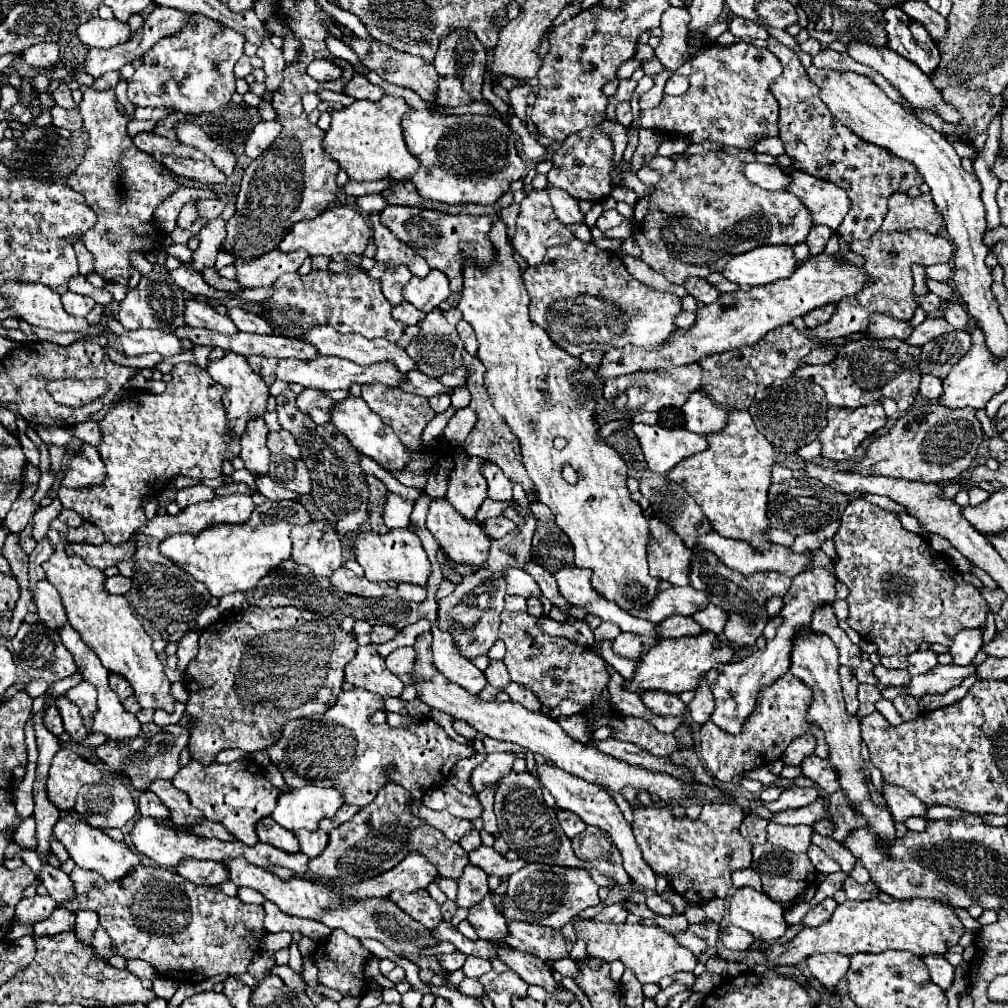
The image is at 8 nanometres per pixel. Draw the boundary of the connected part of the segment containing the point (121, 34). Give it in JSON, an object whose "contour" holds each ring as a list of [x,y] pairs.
{"contour":[[[89,19],[77,27],[77,35],[83,45],[97,49],[111,49],[125,43],[131,37],[127,23],[115,23],[113,19]]]}

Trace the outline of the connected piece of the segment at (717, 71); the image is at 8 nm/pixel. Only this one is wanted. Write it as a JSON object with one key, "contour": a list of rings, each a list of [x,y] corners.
{"contour":[[[745,41],[729,47],[709,43],[693,57],[693,71],[689,75],[691,87],[681,97],[663,95],[655,109],[643,111],[641,127],[667,131],[691,137],[693,143],[711,139],[725,147],[749,149],[765,137],[777,137],[779,105],[769,91],[769,83],[781,75],[783,67],[769,49],[759,49]]]}

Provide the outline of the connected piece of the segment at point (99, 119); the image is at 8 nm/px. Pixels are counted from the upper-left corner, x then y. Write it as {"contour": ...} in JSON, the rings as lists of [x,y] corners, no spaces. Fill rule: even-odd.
{"contour":[[[81,87],[83,101],[79,105],[83,115],[83,127],[89,133],[89,149],[83,163],[77,167],[71,179],[71,187],[79,191],[89,207],[97,211],[97,225],[89,229],[85,235],[75,237],[85,243],[85,247],[93,253],[95,271],[109,283],[127,285],[129,281],[129,253],[149,253],[159,249],[163,243],[165,233],[161,233],[155,225],[153,211],[155,207],[179,189],[179,183],[171,173],[159,167],[151,155],[139,151],[133,139],[127,133],[127,115],[119,112],[115,93],[109,91],[95,91],[91,87]],[[123,195],[127,201],[123,203]]]}

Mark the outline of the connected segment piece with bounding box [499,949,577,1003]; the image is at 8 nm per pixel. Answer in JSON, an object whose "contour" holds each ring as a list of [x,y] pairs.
{"contour":[[[501,949],[499,951],[499,959],[503,963],[507,963],[509,969],[513,969],[529,985],[539,985],[547,993],[555,995],[555,999],[559,1003],[577,1001],[575,995],[569,989],[565,989],[561,983],[557,983],[553,979],[551,969],[541,959],[535,959],[535,955],[527,955],[527,953],[521,953],[521,951],[515,951],[515,949]]]}

